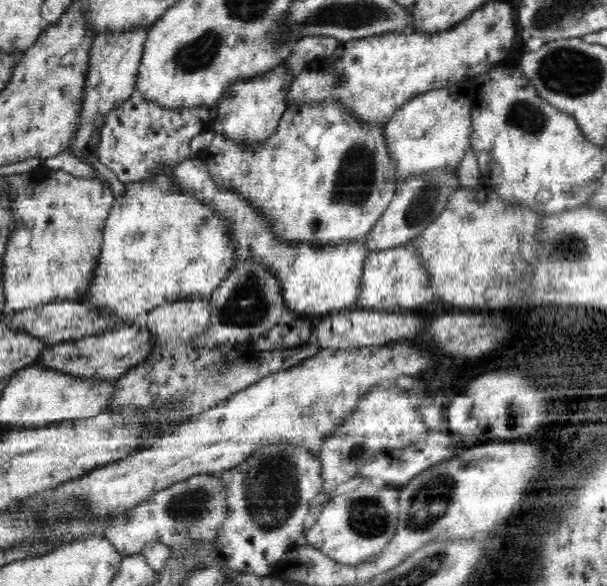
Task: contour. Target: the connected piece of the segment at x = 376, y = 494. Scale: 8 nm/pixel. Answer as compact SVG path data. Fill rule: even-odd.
M362 482L356 489L366 487L364 491L354 491L352 507L374 519L352 519L352 513L346 513L346 493L332 496L315 524L306 534L307 543L319 549L322 554L334 559L338 564L355 566L379 556L389 541L397 534L399 522L399 490L394 487L370 489Z

